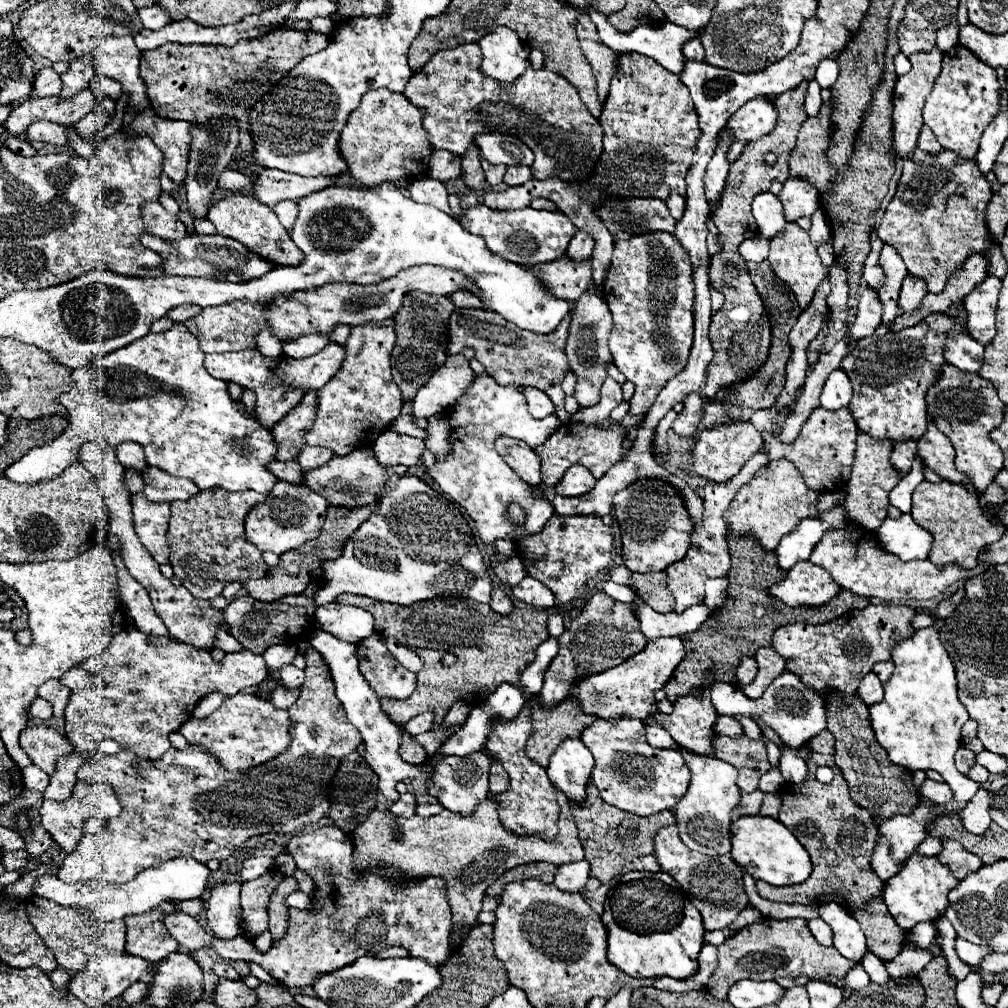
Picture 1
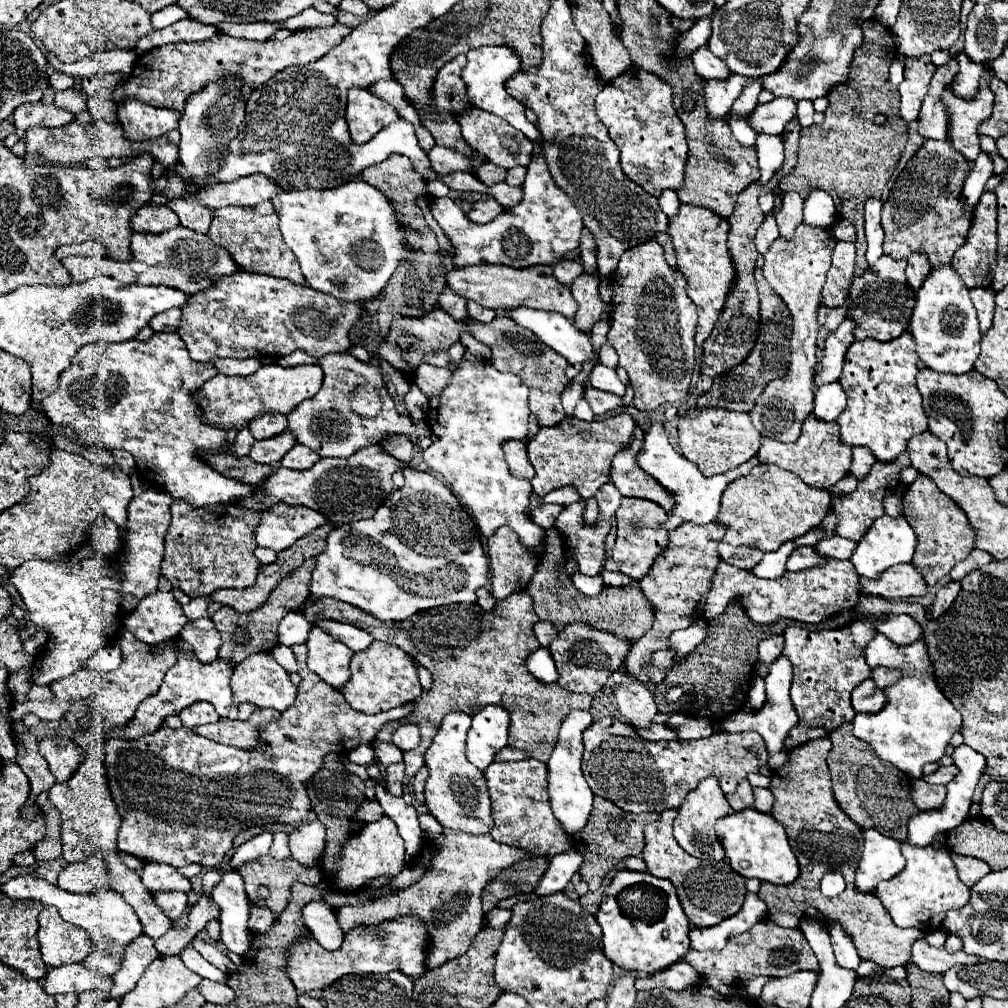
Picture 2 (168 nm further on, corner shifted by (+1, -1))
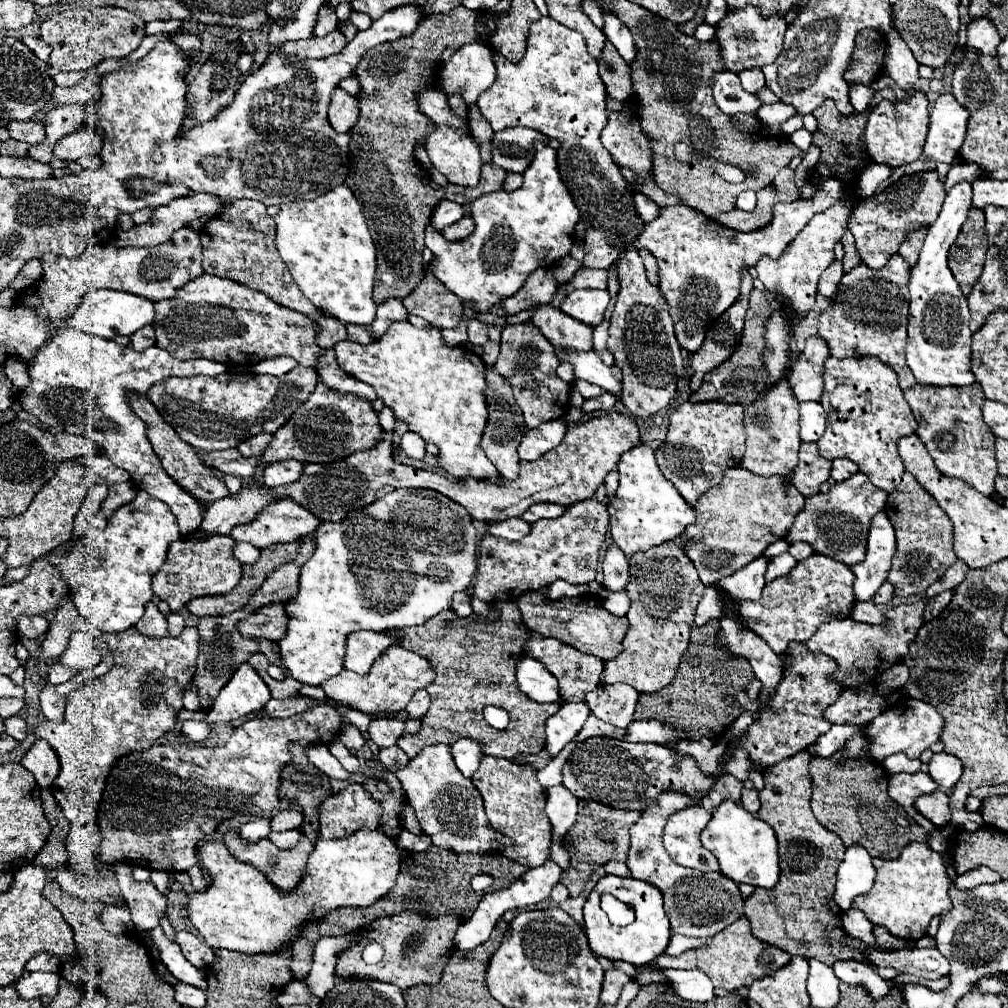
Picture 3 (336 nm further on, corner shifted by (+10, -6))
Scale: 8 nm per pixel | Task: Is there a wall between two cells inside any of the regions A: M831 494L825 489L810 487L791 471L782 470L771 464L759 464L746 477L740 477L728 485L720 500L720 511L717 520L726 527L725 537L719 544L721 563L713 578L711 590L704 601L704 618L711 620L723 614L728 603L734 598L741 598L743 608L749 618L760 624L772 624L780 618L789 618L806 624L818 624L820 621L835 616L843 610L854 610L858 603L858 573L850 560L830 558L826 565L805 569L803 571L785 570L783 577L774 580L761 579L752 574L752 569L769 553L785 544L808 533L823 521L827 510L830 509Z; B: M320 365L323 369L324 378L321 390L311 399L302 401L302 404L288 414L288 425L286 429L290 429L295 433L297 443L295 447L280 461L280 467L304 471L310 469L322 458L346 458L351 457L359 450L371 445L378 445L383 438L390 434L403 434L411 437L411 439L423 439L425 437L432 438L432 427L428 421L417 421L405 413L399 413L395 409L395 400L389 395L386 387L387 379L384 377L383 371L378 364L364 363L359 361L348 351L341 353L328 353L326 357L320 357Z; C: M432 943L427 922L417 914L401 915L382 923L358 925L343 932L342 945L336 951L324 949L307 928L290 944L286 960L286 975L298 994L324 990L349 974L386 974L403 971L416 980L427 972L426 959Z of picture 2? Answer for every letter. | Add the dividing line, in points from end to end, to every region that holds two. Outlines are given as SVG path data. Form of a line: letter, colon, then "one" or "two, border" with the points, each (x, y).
A: two, border (722, 560), (736, 568), (751, 572)
B: two, border (297, 442), (312, 448), (322, 457)
C: one

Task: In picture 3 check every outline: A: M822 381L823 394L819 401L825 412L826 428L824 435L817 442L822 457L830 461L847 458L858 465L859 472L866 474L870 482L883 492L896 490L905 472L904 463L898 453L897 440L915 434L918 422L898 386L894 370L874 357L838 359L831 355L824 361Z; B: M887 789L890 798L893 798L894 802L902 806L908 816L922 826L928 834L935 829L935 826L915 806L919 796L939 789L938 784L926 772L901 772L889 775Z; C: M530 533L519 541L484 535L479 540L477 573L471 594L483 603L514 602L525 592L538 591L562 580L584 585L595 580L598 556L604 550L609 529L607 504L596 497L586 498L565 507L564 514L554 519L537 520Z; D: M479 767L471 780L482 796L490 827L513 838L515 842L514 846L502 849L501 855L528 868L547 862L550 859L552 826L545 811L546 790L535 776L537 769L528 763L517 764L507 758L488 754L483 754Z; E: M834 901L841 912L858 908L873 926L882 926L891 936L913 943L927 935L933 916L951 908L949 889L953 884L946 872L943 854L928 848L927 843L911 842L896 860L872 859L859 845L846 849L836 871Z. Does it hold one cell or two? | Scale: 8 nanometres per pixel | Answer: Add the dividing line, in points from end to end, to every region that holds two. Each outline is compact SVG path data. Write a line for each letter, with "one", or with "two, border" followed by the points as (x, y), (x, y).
A: one
B: one
C: one
D: one
E: two, border (873, 859), (873, 883), (868, 890), (860, 893), (850, 903), (851, 907)

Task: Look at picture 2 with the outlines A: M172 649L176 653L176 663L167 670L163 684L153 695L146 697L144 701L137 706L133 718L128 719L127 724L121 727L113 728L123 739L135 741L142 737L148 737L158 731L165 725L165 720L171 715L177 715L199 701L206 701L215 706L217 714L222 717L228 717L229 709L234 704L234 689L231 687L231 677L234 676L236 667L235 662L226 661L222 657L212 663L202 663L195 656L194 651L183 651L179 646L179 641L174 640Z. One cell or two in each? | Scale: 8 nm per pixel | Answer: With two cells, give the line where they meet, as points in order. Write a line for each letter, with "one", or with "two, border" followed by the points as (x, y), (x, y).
A: one

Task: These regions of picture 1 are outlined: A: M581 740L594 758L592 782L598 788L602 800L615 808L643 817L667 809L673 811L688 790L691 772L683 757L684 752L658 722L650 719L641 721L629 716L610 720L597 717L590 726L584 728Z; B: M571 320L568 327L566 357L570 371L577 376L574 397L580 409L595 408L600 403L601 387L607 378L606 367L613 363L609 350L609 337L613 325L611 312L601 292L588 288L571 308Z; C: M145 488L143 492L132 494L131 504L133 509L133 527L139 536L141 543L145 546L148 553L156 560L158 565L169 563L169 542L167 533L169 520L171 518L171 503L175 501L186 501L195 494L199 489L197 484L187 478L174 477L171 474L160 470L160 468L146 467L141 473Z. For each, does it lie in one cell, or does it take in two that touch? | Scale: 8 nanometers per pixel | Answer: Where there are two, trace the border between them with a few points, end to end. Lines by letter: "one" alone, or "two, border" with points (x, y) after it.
A: two, border (643, 721), (645, 738), (654, 747), (669, 746), (677, 748)
B: one
C: two, border (143, 492), (151, 501), (168, 501), (170, 503)

